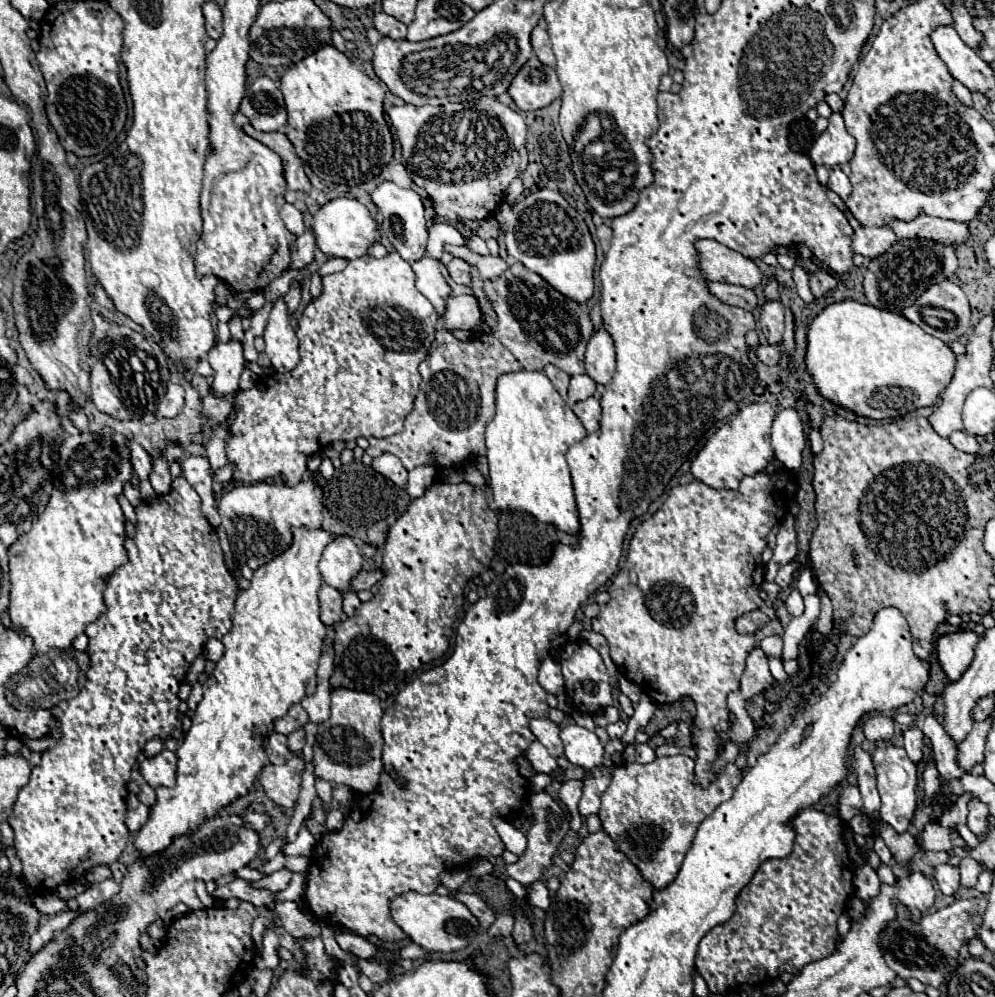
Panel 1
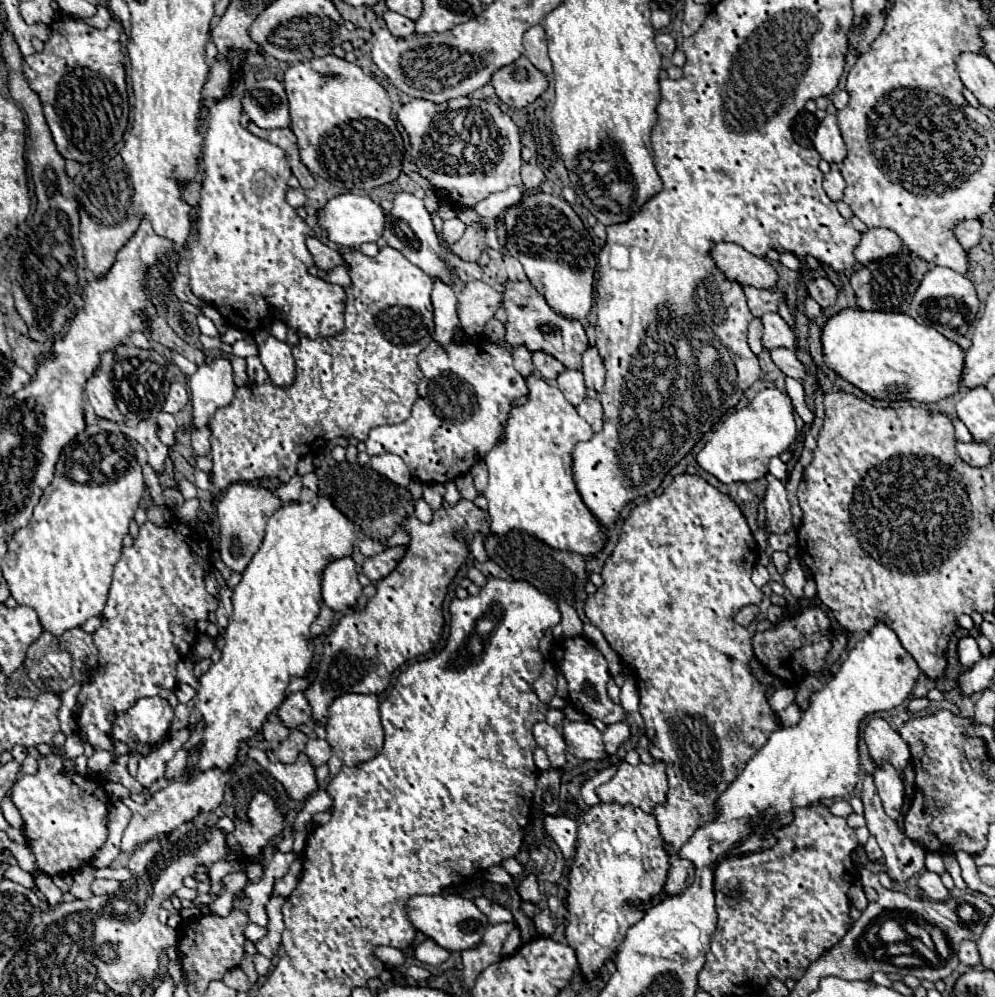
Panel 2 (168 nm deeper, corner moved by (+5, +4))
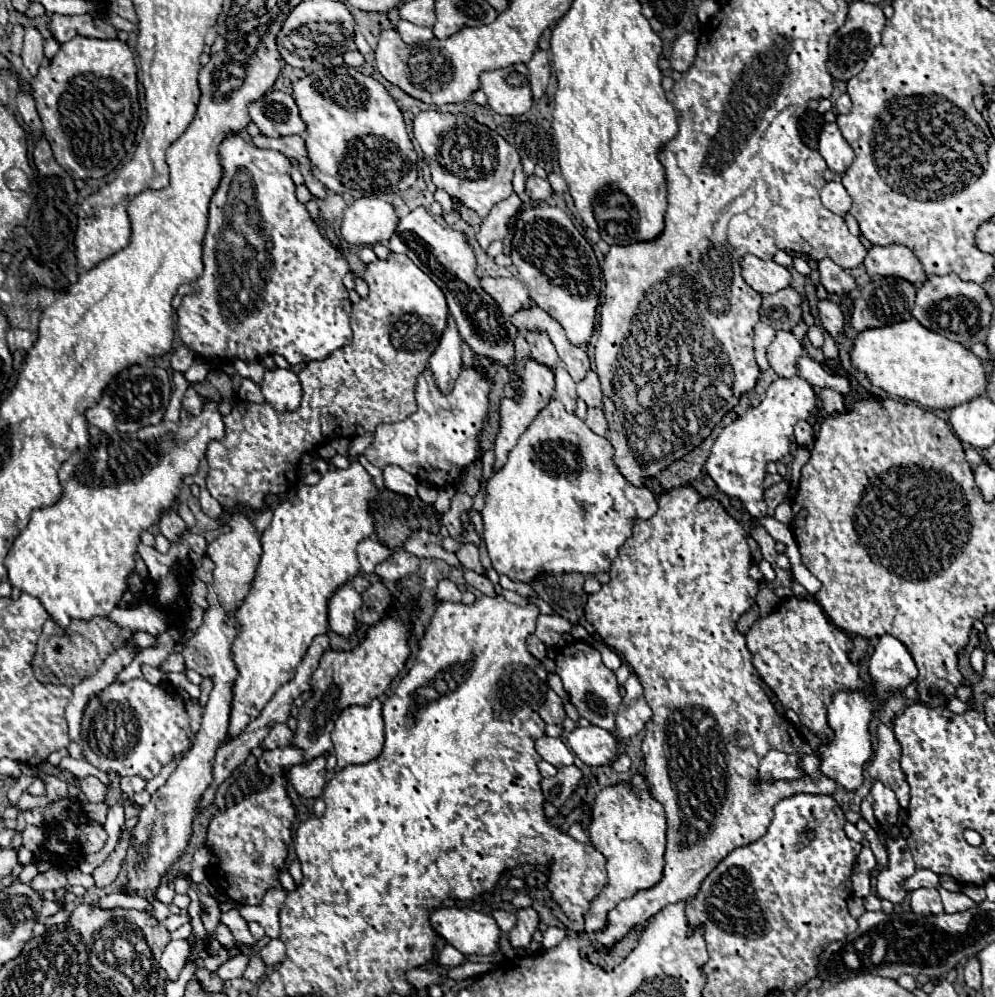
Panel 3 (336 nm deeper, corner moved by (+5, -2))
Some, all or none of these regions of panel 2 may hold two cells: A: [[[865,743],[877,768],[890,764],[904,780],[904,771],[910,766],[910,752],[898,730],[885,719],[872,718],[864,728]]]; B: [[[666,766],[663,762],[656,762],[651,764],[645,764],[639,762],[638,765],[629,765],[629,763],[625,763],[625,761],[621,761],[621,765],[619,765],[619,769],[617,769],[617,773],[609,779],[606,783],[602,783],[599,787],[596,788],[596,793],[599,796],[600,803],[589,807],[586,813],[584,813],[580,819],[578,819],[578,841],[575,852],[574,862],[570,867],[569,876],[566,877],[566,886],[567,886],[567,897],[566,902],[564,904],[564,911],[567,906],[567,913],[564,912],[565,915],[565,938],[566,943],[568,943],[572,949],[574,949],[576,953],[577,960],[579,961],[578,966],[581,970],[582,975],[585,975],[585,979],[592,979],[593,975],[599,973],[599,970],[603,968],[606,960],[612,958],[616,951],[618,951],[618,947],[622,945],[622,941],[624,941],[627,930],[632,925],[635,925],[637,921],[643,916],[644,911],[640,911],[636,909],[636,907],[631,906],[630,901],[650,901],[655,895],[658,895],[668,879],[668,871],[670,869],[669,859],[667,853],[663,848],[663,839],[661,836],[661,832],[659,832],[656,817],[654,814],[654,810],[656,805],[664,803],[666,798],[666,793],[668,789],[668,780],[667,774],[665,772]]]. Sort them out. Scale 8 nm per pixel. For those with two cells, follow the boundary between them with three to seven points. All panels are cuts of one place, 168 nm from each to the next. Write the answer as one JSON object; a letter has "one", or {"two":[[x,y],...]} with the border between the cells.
{"A":"one","B":{"two":[[601,801],[616,801],[621,804],[630,803],[653,813]]}}

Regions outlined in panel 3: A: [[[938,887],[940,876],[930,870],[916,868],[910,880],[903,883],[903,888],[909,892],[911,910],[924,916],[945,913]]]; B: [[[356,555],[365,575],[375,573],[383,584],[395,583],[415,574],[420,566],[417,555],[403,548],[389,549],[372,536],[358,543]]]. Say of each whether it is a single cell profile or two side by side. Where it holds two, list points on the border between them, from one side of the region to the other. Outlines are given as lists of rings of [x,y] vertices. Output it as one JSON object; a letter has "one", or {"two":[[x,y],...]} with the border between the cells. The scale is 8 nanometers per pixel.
{"A":{"two":[[937,888],[920,887],[909,892]]},"B":{"two":[[394,550],[373,570],[374,572]]}}

